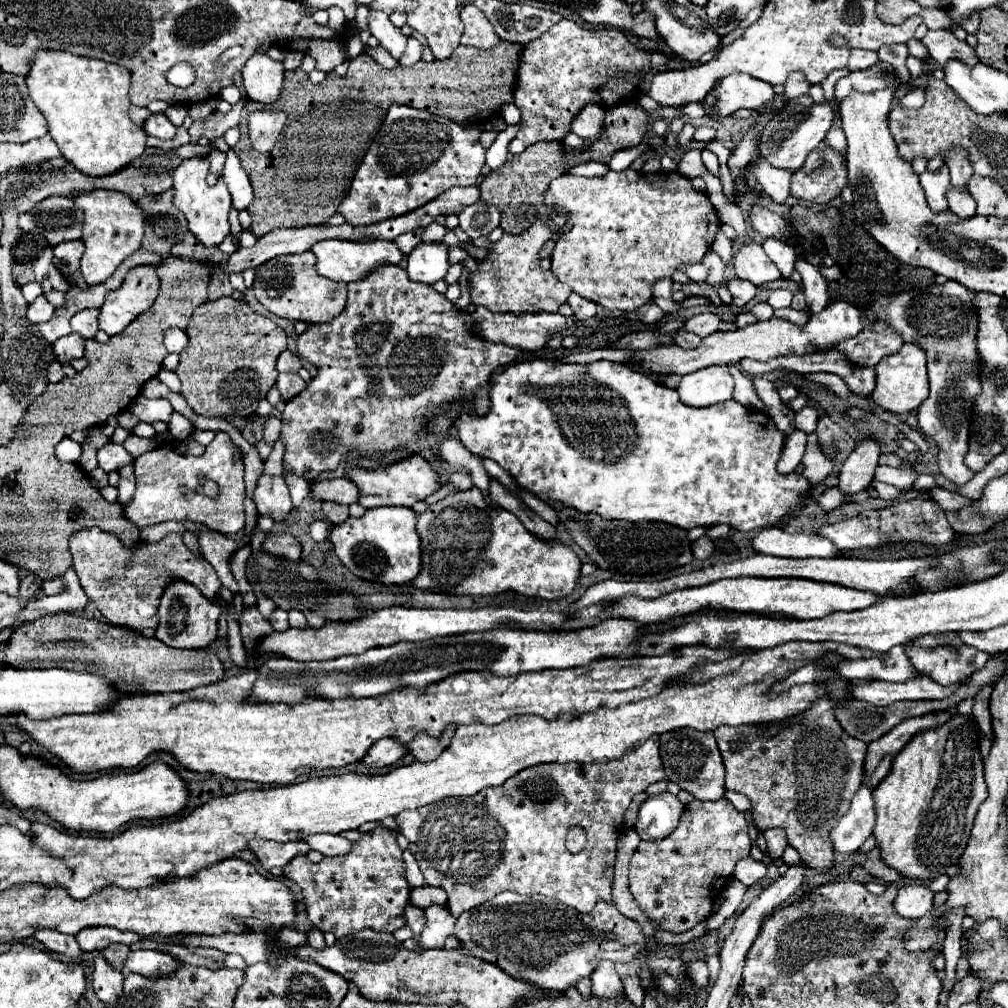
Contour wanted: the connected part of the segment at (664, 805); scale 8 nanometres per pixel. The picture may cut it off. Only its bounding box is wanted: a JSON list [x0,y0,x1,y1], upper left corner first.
[634,791,684,841]

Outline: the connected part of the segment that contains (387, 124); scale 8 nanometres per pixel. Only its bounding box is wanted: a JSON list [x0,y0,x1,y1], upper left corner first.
[338,105,486,227]

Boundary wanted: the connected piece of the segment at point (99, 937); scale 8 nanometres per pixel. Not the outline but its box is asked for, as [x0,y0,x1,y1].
[76,927,144,951]

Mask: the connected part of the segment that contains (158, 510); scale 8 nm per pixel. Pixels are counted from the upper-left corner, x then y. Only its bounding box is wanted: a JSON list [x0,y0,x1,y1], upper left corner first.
[122,431,244,535]

